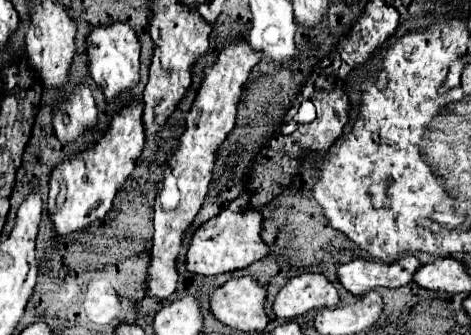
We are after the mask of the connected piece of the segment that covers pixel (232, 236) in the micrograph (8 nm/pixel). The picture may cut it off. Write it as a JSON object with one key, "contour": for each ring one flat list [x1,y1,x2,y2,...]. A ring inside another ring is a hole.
{"contour":[[243,192,237,200,233,200,221,214,205,222,191,240,189,252,187,252,187,268,195,274,223,274,247,268,249,264,265,258,271,250,261,240,261,226,263,226,263,214,261,210,249,208,249,192]]}

